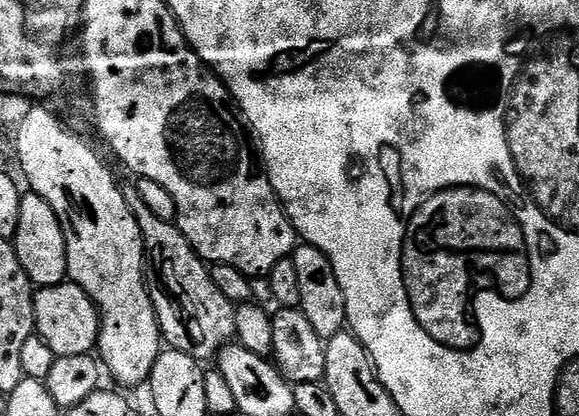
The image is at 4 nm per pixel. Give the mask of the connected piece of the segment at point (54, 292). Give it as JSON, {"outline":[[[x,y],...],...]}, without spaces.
{"outline":[[[66,280],[57,286],[42,286],[33,293],[36,334],[46,340],[57,358],[92,354],[100,341],[100,311],[78,284]]]}

